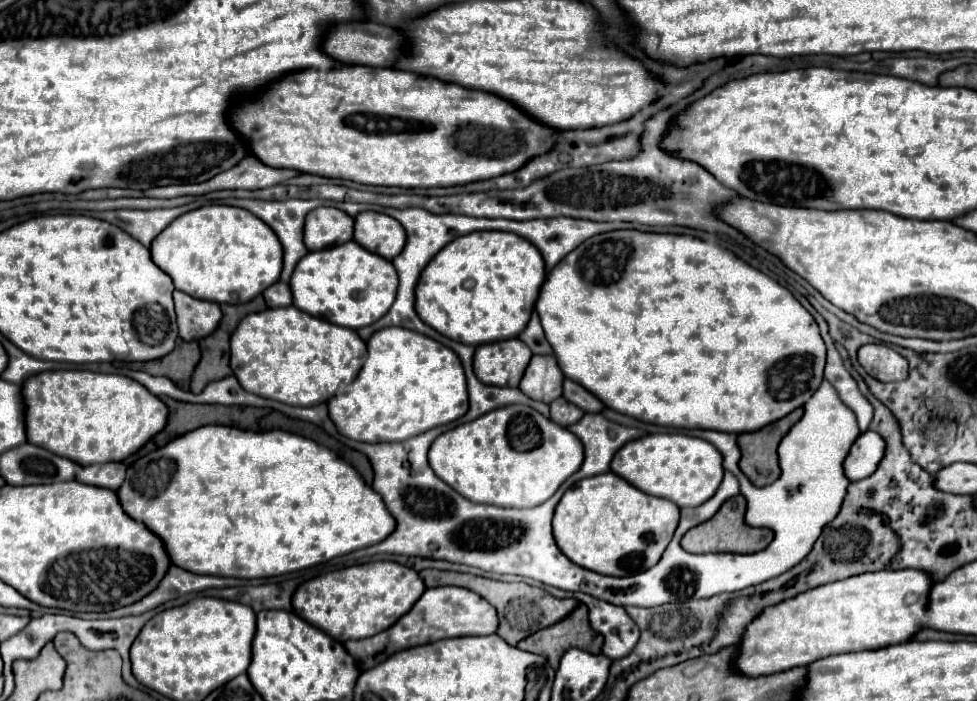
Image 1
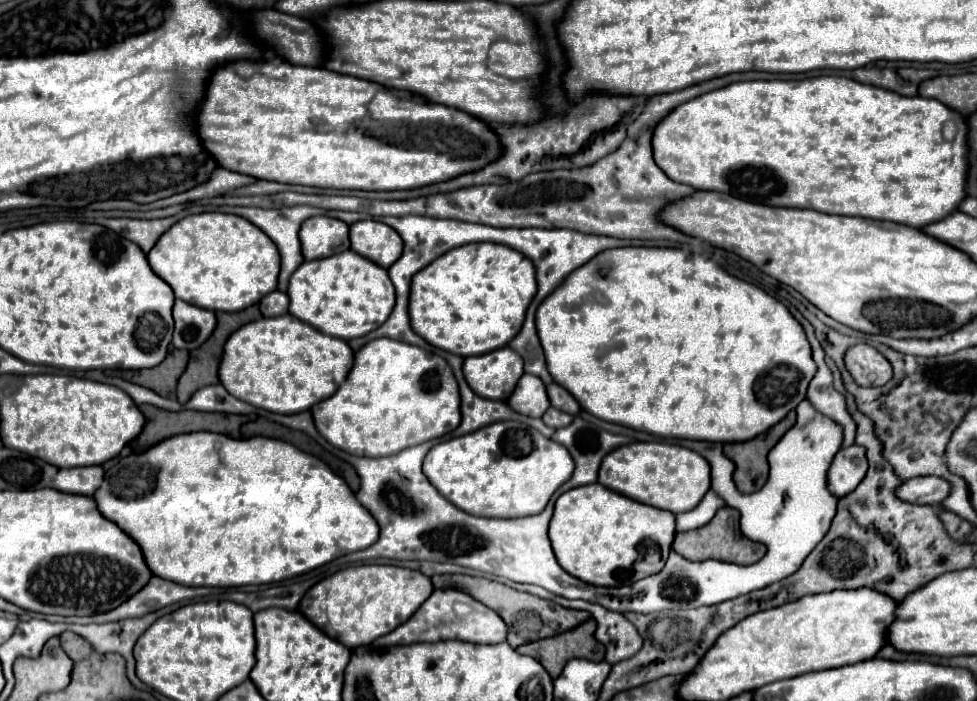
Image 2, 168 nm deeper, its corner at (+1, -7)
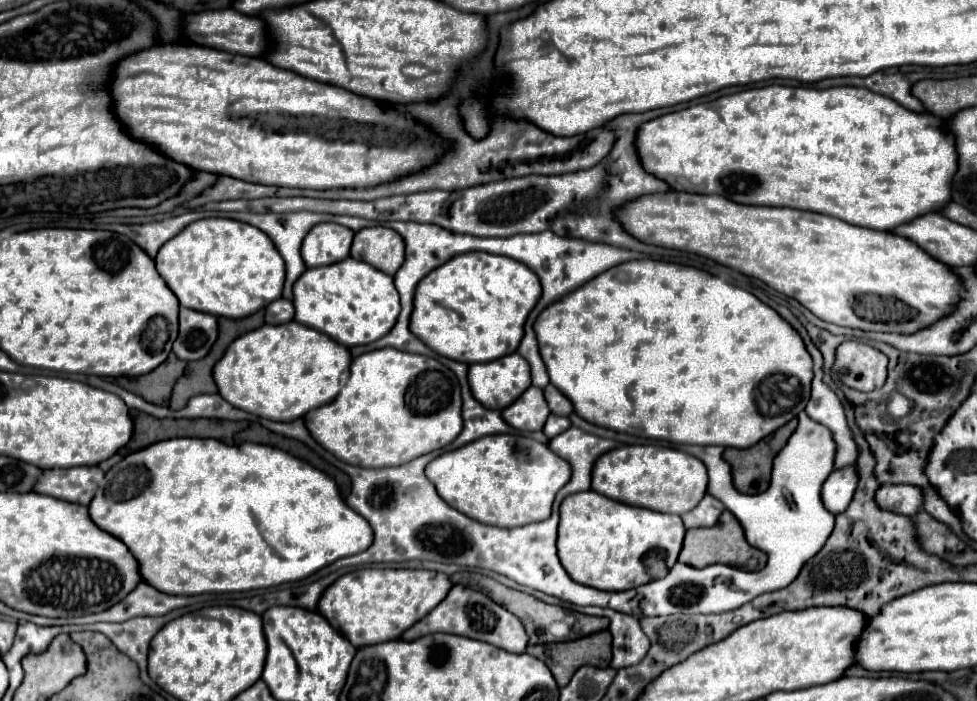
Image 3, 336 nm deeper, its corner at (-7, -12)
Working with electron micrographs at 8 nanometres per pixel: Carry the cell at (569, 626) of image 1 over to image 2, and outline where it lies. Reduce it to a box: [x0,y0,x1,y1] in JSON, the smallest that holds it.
[516,618,604,678]

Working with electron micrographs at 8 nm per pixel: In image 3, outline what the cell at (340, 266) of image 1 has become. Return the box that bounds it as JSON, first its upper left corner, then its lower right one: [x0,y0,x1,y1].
[294,257,400,347]

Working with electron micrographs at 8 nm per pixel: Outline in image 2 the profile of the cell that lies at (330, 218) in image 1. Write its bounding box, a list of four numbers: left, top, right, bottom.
[300,216,350,260]

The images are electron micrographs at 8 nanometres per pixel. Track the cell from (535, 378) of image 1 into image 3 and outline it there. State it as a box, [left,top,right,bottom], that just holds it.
[502,387,550,431]

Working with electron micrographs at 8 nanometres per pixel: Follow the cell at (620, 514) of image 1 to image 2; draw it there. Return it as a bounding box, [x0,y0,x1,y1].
[550,482,674,586]

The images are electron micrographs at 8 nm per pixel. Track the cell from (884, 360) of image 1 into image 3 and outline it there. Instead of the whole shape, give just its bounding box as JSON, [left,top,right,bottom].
[830,341,888,391]

